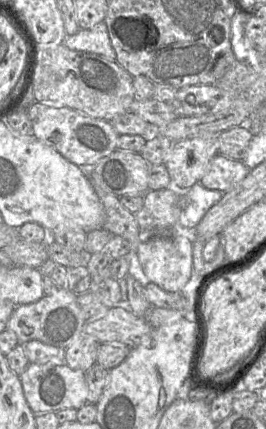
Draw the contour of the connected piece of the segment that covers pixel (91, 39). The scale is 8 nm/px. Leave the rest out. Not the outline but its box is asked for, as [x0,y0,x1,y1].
[63,22,116,60]

